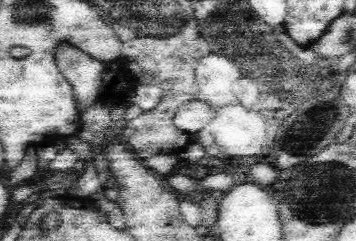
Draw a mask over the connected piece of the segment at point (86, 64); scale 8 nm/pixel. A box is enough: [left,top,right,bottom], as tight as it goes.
[56,42,102,110]

